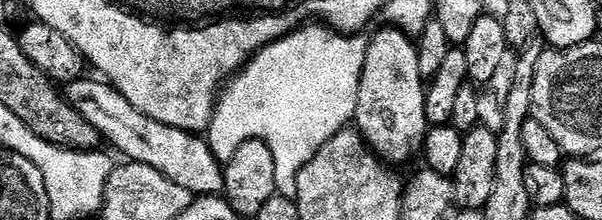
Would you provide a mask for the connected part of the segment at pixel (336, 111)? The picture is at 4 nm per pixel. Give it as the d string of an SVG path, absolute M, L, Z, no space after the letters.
M308 22L295 32L257 52L219 93L216 112L208 124L206 139L216 159L227 162L247 140L261 140L274 154L279 195L295 200L298 174L330 138L353 123L358 106L358 86L366 62L369 37L345 34L320 22Z

